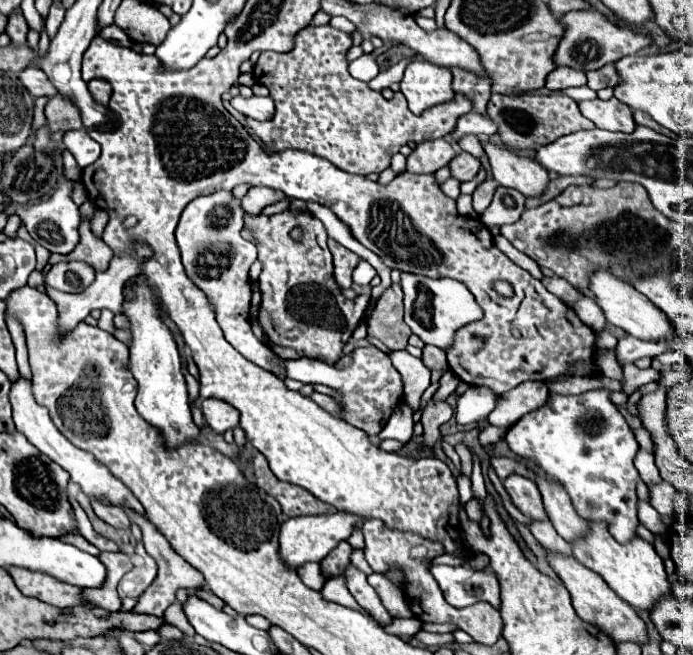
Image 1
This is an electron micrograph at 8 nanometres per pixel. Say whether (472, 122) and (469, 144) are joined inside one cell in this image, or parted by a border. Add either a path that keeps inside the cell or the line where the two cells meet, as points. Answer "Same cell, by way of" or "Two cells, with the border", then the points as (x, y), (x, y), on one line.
Two cells, with the border (454, 144), (457, 141), (460, 141), (464, 136), (470, 134), (477, 136), (480, 140), (482, 140)

